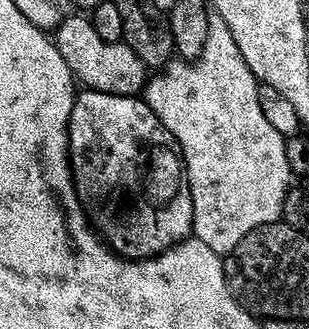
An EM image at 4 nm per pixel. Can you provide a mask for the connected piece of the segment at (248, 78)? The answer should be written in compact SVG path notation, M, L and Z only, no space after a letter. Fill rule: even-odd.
M220 18L214 19L212 23L209 25L209 37L207 38L207 42L205 43L205 49L203 50L200 57L197 60L192 62L185 62L180 65L182 68L177 72L177 81L174 84L153 84L150 83L147 88L147 103L149 109L156 114L159 118L159 122L163 122L163 126L165 129L173 135L173 143L177 145L181 158L185 166L185 174L189 178L189 189L191 190L191 198L193 199L193 236L196 239L201 240L207 246L211 246L211 250L215 250L215 254L219 257L226 257L229 253L235 250L235 246L237 245L238 240L244 238L247 234L251 234L251 230L255 230L256 228L262 228L265 224L276 224L278 221L282 219L284 210L285 210L285 197L287 195L287 187L285 188L285 176L288 177L290 175L289 163L287 162L287 146L285 145L286 137L281 136L279 134L279 130L275 130L275 126L271 126L271 122L267 122L267 118L263 118L263 106L259 106L259 94L261 93L261 89L259 87L259 81L251 74L251 70L247 66L247 62L243 58L243 54L239 54L239 46L235 42L235 38L231 34L231 30L228 28L226 24L224 24Z

